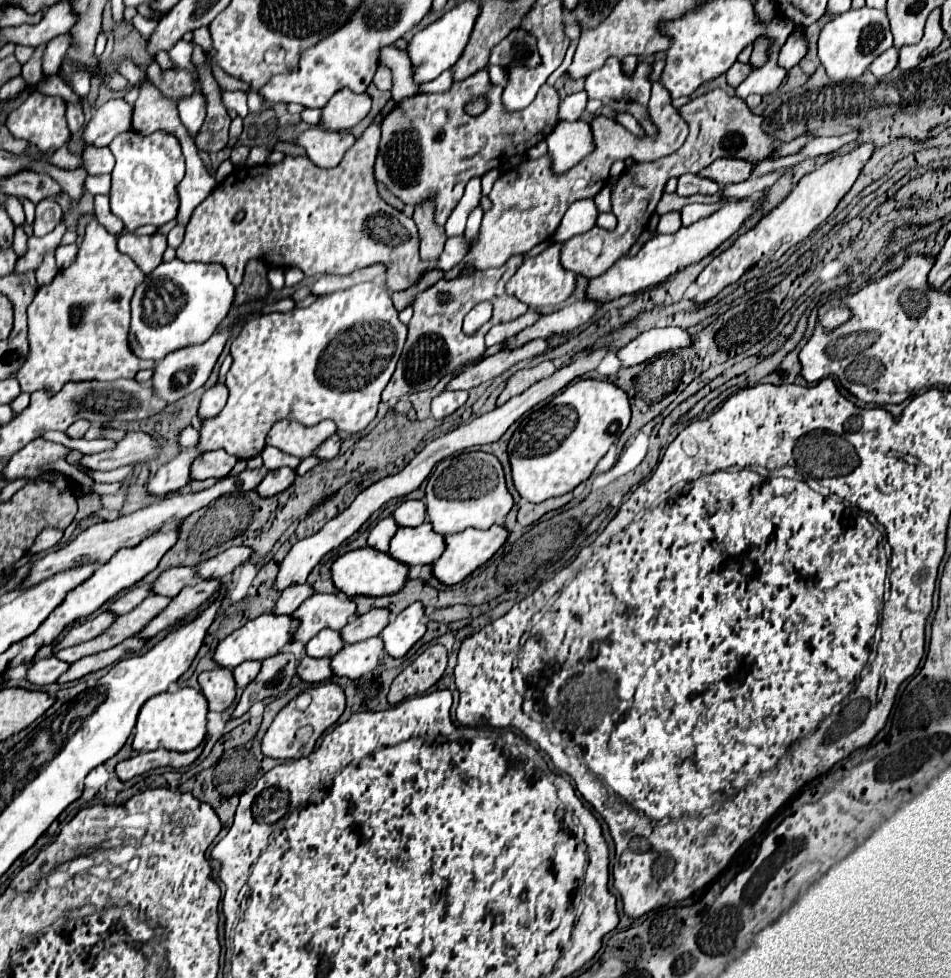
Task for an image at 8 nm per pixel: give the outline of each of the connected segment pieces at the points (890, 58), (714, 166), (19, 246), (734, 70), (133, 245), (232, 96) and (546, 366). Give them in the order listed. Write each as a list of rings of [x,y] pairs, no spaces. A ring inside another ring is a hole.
[[[889,48],[889,50],[885,50],[881,56],[875,58],[875,62],[871,64],[869,70],[871,70],[877,78],[889,74],[889,72],[895,70],[895,66],[897,66],[897,54],[899,54],[897,48]]]
[[[723,158],[723,160],[715,160],[711,162],[707,168],[703,168],[699,174],[703,178],[711,178],[721,186],[733,184],[733,182],[741,182],[749,178],[753,164],[745,162],[745,160],[731,160],[731,158]]]
[[[15,226],[15,236],[13,236],[13,250],[17,254],[23,254],[25,252],[25,240],[27,240],[27,234],[23,230],[23,226]]]
[[[735,62],[735,64],[727,70],[727,82],[729,82],[733,88],[737,88],[753,70],[755,70],[755,68],[753,68],[749,62],[747,62],[747,64]]]
[[[125,234],[119,238],[119,250],[133,258],[133,262],[145,272],[153,272],[155,266],[161,264],[163,252],[167,248],[167,238],[163,234],[153,236],[137,236]]]
[[[237,90],[237,92],[223,92],[221,94],[221,102],[227,110],[235,110],[241,118],[245,118],[249,114],[249,109],[247,105],[247,94]]]
[[[545,360],[545,362],[541,362],[541,364],[533,366],[533,368],[525,368],[525,370],[515,372],[515,374],[509,378],[505,390],[501,392],[501,396],[499,396],[499,400],[497,400],[497,406],[505,404],[505,402],[507,402],[509,398],[513,398],[513,396],[523,394],[525,388],[529,388],[529,386],[533,386],[535,382],[539,382],[539,380],[551,376],[553,372],[555,372],[555,364],[553,364],[551,360]]]

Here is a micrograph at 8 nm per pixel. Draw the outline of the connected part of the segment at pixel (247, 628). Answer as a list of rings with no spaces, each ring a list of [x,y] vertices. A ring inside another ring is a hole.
[[[265,614],[265,616],[259,616],[255,620],[249,620],[243,628],[235,630],[231,636],[221,640],[213,658],[217,664],[221,664],[229,670],[233,670],[235,666],[239,666],[241,662],[247,662],[247,660],[265,660],[265,658],[281,652],[287,644],[291,644],[295,632],[297,632],[297,618]]]

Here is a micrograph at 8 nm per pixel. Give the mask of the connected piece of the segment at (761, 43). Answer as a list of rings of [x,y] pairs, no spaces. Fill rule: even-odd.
[[[757,38],[749,62],[759,68],[759,66],[763,66],[767,60],[769,60],[769,42],[765,42],[765,38]]]

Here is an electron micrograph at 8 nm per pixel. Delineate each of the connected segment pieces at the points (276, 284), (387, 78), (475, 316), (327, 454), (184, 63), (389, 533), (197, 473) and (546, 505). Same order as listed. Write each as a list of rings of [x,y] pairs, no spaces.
[[[270,268],[267,278],[272,289],[281,290],[284,288],[283,268]]]
[[[381,64],[381,66],[377,68],[377,72],[375,72],[373,82],[375,82],[375,86],[377,86],[379,90],[389,90],[389,88],[391,88],[391,70]]]
[[[484,301],[479,303],[469,313],[465,316],[463,322],[463,331],[467,335],[474,334],[483,323],[483,314],[484,309],[491,309],[492,304],[490,302]]]
[[[333,434],[329,440],[325,440],[319,446],[317,456],[319,458],[325,458],[325,460],[331,460],[331,458],[335,458],[339,454],[339,450],[341,450],[341,438],[339,438],[339,434]]]
[[[183,38],[181,40],[177,40],[175,44],[173,44],[173,48],[167,52],[169,54],[169,58],[173,60],[173,64],[177,66],[177,68],[185,68],[185,70],[189,70],[191,72],[194,82],[196,84],[196,91],[204,97],[198,79],[197,70],[195,70],[195,66],[193,66],[193,62],[191,62],[191,44],[189,42],[185,42]]]
[[[387,516],[383,518],[369,534],[369,540],[367,540],[367,546],[379,550],[379,552],[387,552],[389,550],[389,542],[393,538],[393,534],[399,530],[397,522],[393,522],[393,516]]]
[[[209,450],[205,454],[199,454],[193,460],[191,466],[191,478],[205,480],[205,478],[223,478],[229,474],[229,470],[235,466],[237,458],[221,452],[221,450]]]
[[[569,492],[569,494],[565,494],[565,496],[559,496],[559,498],[549,498],[549,500],[545,500],[545,502],[541,502],[541,504],[531,504],[531,502],[523,500],[521,506],[519,506],[517,520],[519,520],[521,526],[529,526],[529,524],[537,522],[543,514],[565,506],[565,504],[571,502],[571,500],[573,500],[573,492]]]

